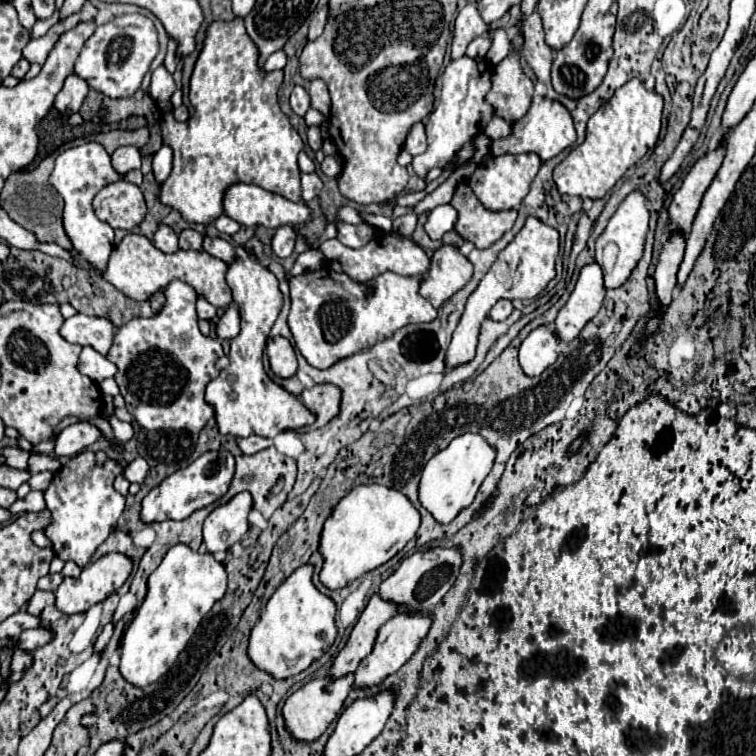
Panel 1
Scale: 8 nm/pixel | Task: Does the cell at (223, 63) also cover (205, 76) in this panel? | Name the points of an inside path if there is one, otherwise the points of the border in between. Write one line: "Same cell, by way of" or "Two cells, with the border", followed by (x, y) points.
Same cell, by way of (215, 70)

